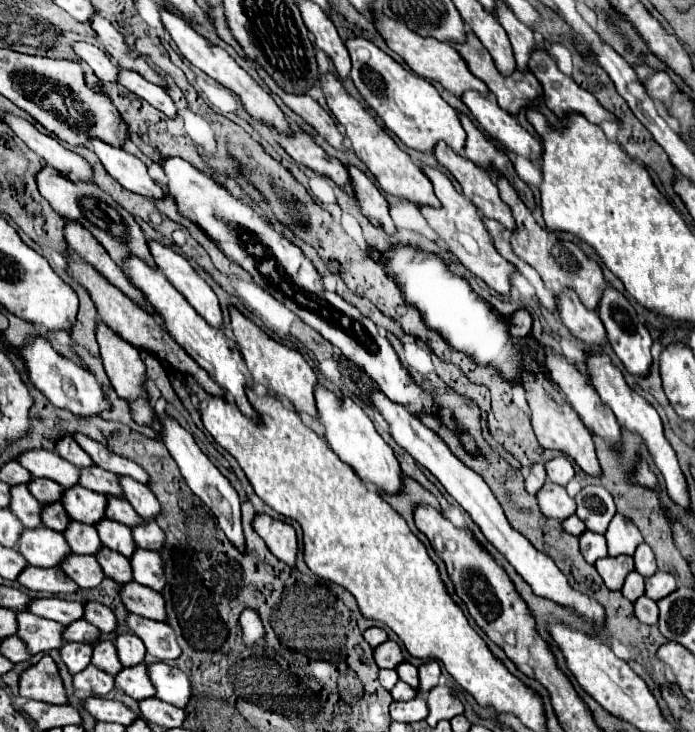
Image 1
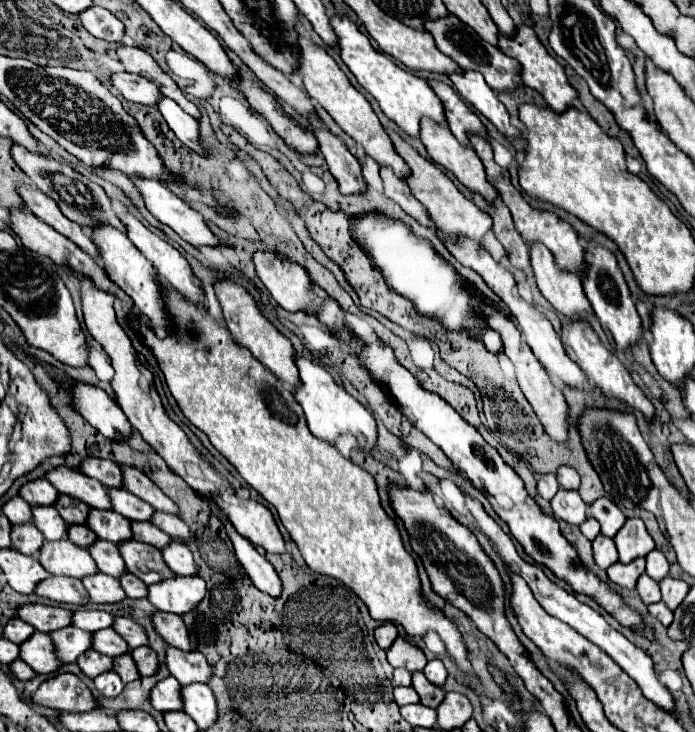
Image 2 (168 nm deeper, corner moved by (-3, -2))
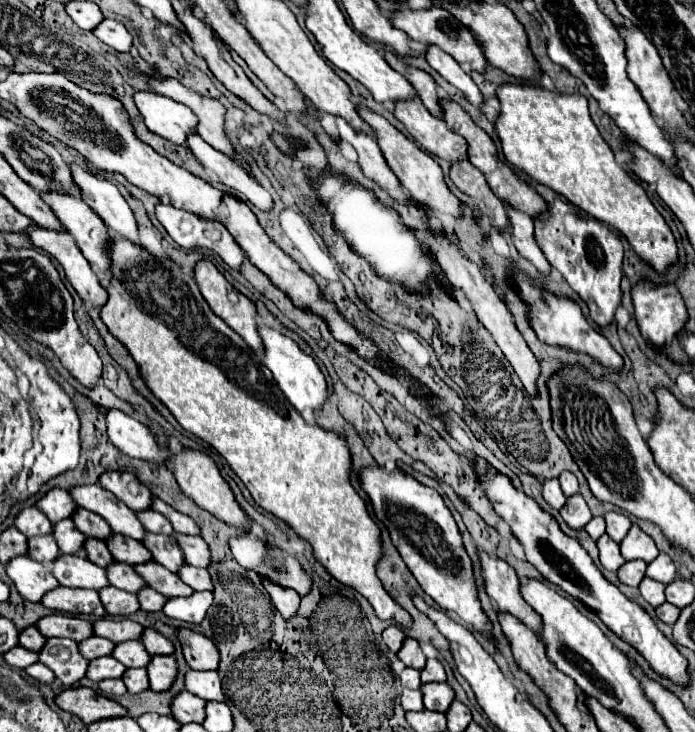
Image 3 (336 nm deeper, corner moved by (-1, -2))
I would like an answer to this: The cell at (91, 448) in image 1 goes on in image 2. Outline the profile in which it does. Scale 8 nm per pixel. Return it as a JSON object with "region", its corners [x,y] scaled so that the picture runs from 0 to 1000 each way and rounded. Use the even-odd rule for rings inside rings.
{"region":[[[174,637],[174,642],[177,642],[180,669],[186,669],[197,680],[209,683],[212,689],[217,689],[226,699],[237,699],[237,702],[258,705],[258,694],[203,642],[186,639],[186,637]]]}

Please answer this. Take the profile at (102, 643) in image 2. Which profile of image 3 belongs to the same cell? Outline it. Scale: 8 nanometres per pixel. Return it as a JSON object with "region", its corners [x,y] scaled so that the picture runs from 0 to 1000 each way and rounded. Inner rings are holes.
{"region":[[[180,874],[180,877],[165,880],[160,896],[168,899],[183,913],[209,913],[214,902],[212,888],[197,874]]]}

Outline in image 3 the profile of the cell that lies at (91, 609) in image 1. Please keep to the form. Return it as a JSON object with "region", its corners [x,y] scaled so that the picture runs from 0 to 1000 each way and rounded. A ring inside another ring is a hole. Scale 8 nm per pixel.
{"region":[[[206,858],[206,866],[200,872],[200,877],[209,883],[212,891],[217,893],[249,893],[249,880],[246,874],[240,874],[237,869],[232,869],[226,861],[220,858]]]}

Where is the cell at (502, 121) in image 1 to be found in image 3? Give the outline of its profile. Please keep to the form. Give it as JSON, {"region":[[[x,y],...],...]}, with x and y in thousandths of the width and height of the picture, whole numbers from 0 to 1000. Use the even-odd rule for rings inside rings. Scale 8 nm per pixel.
{"region":[[[617,63],[617,66],[614,66],[614,74],[612,74],[612,82],[614,82],[614,85],[620,87],[620,93],[629,96],[646,115],[652,115],[655,120],[660,120],[660,123],[669,128],[669,134],[672,134],[681,145],[686,145],[686,148],[695,145],[695,128],[692,128],[689,117],[686,117],[686,115],[681,112],[681,107],[660,90],[660,85],[658,85],[652,77],[640,74],[635,66]]]}

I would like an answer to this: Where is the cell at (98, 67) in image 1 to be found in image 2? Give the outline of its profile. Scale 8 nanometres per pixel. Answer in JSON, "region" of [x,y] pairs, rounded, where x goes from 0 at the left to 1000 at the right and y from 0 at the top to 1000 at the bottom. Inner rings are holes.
{"region":[[[163,101],[163,117],[174,126],[174,131],[186,139],[206,142],[206,145],[226,145],[232,137],[232,123],[206,104],[197,101]]]}

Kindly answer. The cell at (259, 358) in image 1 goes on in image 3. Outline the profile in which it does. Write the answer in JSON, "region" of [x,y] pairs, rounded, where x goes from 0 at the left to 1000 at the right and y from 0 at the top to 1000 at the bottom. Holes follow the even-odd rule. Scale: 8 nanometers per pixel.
{"region":[[[289,355],[281,366],[281,383],[286,388],[286,396],[292,402],[292,407],[298,410],[298,415],[304,418],[304,423],[321,434],[321,440],[327,445],[332,445],[370,484],[378,484],[381,481],[381,473],[378,473],[378,464],[373,459],[373,448],[370,448],[370,418],[355,407],[350,404],[344,396],[338,396],[327,383],[324,377],[301,358],[301,355]]]}

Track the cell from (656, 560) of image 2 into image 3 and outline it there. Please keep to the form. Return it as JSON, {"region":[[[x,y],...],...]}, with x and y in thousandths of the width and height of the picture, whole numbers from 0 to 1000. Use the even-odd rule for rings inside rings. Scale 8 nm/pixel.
{"region":[[[948,757],[940,768],[931,770],[931,787],[951,795],[963,798],[971,790],[971,770],[960,757]]]}

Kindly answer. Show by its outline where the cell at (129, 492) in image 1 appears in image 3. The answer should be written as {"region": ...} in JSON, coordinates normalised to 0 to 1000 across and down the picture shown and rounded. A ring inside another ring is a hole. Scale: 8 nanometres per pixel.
{"region":[[[249,727],[249,735],[255,738],[269,770],[278,770],[286,776],[301,773],[301,749],[289,732],[269,732],[269,730]]]}

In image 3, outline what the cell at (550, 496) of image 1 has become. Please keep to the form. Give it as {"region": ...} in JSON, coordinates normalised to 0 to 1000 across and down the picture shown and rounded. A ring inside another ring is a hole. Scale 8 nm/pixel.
{"region":[[[827,675],[827,678],[816,680],[813,691],[804,699],[807,699],[810,710],[827,724],[839,721],[850,710],[850,699],[847,699],[847,694],[845,694],[845,689],[842,689],[836,675]]]}

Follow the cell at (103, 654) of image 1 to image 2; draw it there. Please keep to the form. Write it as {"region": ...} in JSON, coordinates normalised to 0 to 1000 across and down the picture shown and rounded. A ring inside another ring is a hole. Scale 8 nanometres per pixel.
{"region":[[[180,893],[180,896],[168,896],[168,899],[165,899],[165,910],[163,910],[163,915],[174,923],[174,929],[177,929],[180,934],[186,934],[186,932],[191,932],[191,929],[200,926],[197,910],[194,910],[194,904],[191,904],[191,899],[188,899],[186,893]]]}

